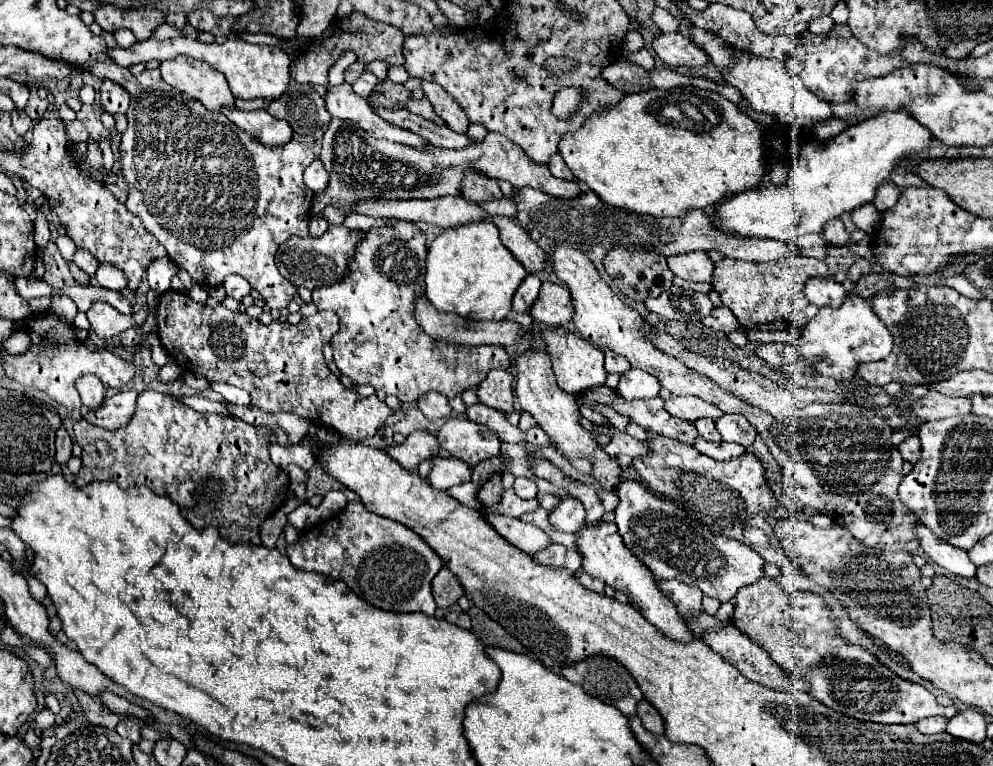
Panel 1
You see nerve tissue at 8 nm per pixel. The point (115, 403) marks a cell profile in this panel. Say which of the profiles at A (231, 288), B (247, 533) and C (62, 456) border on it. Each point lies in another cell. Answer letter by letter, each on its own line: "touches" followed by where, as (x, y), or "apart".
A: apart
B: touches (119, 427)
C: apart

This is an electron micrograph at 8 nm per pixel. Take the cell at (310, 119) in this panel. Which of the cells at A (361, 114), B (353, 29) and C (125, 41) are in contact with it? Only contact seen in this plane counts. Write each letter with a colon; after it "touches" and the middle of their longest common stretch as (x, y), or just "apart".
A: touches (326, 108)
B: touches (301, 83)
C: apart

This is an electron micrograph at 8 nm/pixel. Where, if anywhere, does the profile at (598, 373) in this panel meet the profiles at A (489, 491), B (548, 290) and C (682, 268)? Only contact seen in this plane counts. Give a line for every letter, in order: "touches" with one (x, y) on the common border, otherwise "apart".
A: apart
B: touches (553, 328)
C: apart

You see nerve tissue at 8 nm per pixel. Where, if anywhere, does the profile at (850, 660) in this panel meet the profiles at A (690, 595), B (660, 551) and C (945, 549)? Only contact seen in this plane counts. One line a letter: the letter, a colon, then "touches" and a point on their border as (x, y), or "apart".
A: apart
B: touches (746, 586)
C: apart

